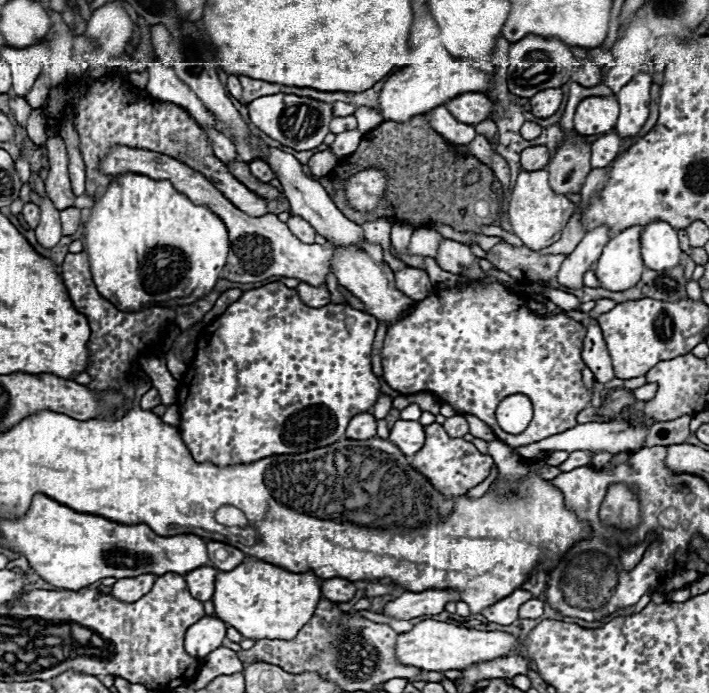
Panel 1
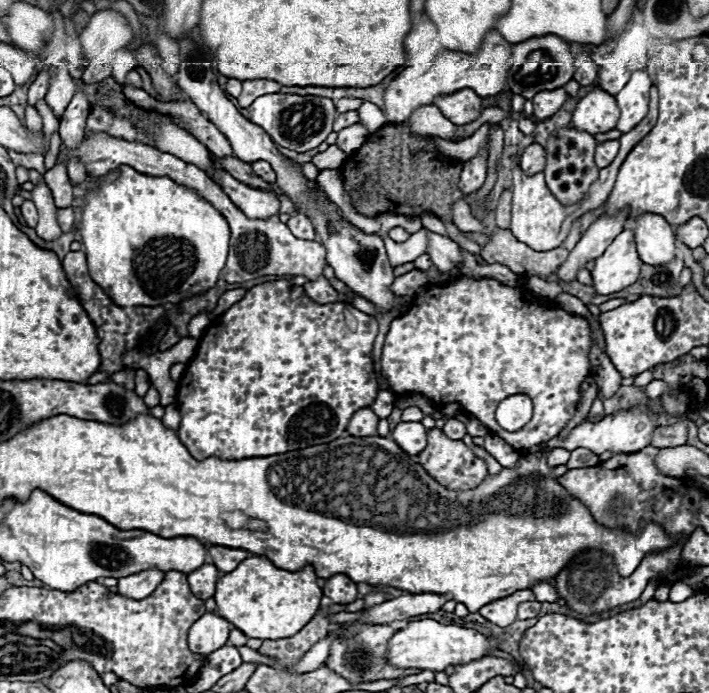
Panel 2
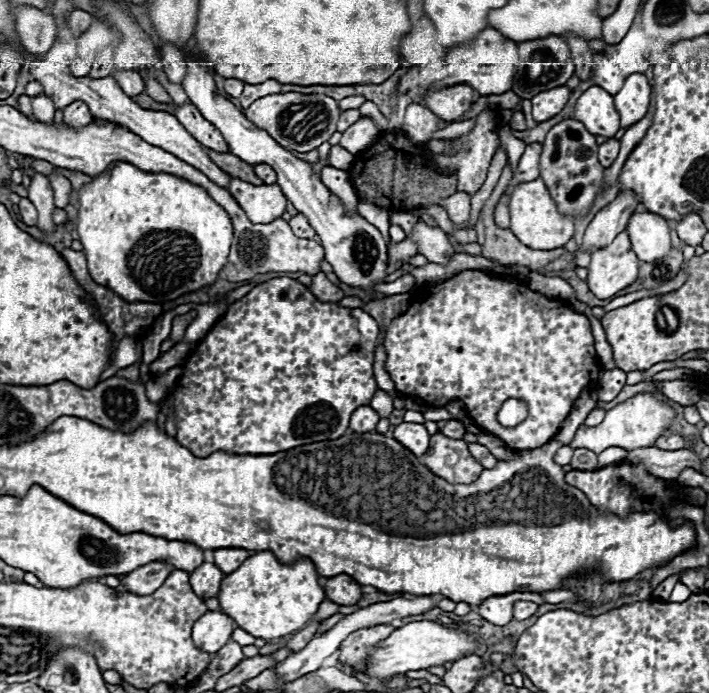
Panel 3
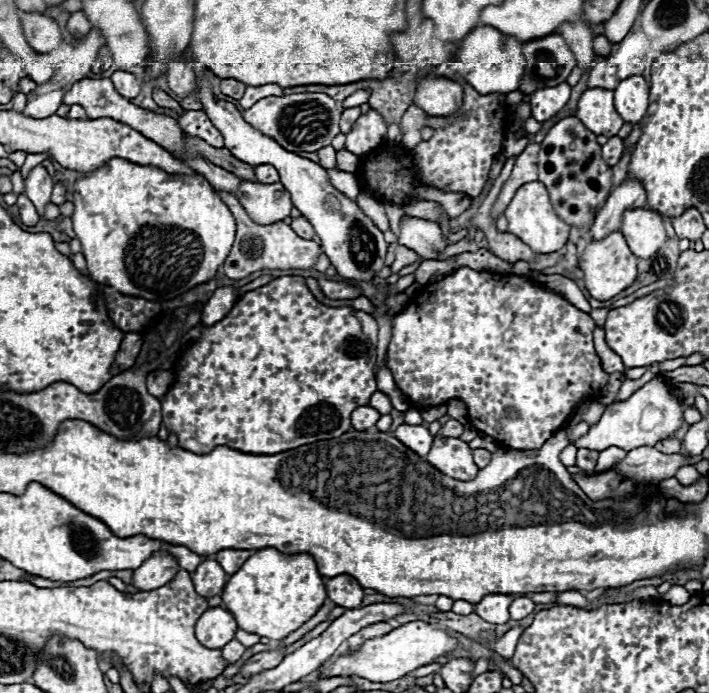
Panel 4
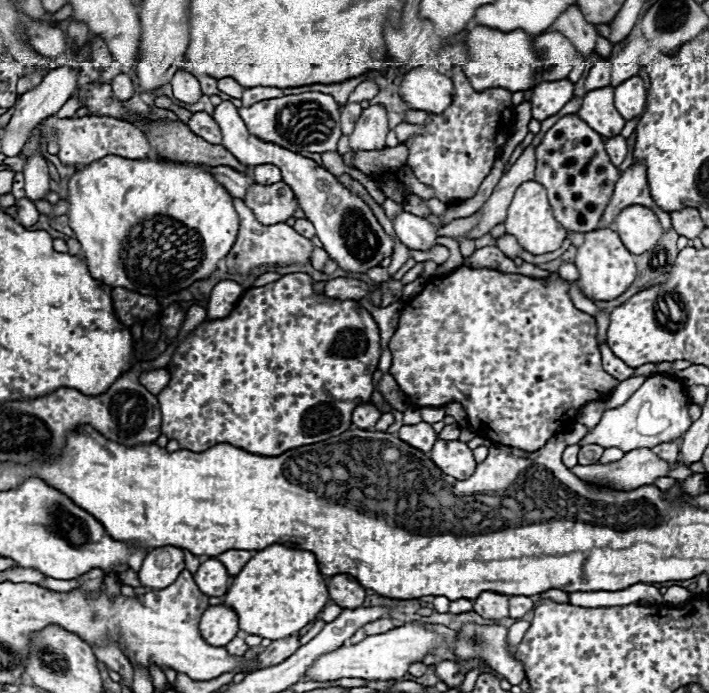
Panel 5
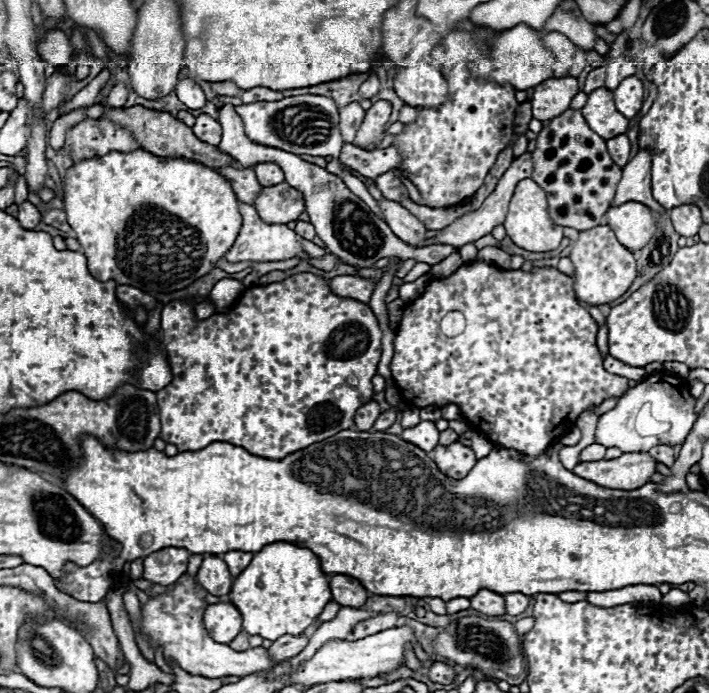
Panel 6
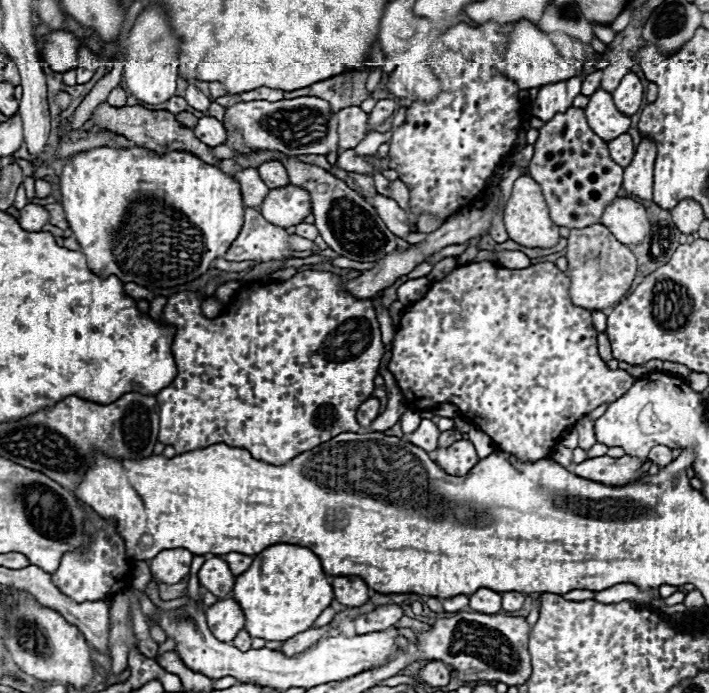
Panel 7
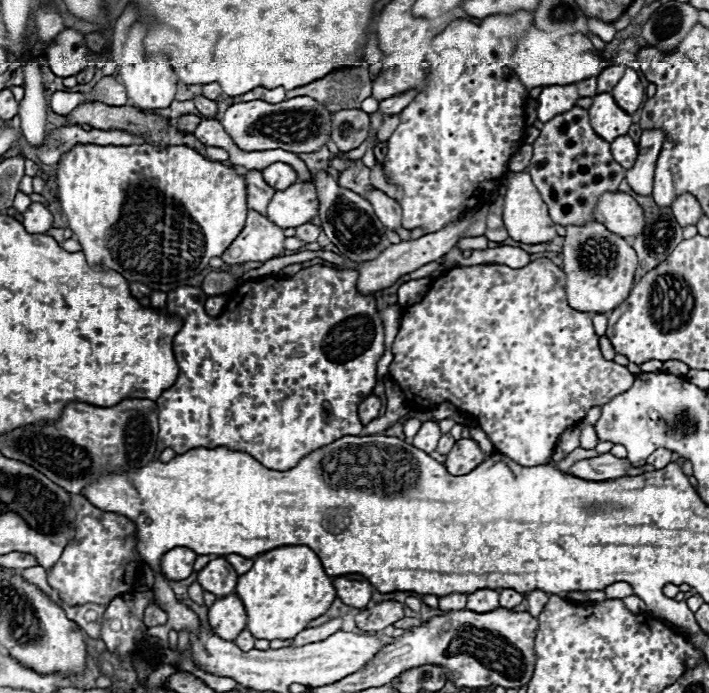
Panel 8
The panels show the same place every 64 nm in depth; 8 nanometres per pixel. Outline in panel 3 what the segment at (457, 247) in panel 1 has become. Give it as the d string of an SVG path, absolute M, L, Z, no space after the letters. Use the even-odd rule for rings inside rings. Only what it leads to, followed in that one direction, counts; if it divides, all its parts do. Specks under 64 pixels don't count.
M418 220L412 232L406 234L406 240L412 240L418 246L418 254L436 264L446 264L454 254L454 246L448 242L446 234L438 226L428 226L422 220Z

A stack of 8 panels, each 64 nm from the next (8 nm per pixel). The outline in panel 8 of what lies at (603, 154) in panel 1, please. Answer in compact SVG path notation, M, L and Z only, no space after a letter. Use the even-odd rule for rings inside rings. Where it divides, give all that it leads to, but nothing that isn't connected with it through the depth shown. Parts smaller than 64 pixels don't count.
M620 136L618 140L614 140L614 142L610 144L610 148L612 148L614 160L616 160L624 170L628 170L628 168L634 166L636 156L638 156L638 148L636 148L636 144L632 142L630 136Z

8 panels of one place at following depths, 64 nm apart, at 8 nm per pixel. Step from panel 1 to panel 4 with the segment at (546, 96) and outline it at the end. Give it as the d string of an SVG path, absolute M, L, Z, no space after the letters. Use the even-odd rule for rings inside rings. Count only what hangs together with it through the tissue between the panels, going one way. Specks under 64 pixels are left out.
M562 82L558 86L548 86L548 88L540 88L532 94L532 118L538 122L544 122L548 118L552 118L556 112L560 112L568 98L570 98L570 84Z

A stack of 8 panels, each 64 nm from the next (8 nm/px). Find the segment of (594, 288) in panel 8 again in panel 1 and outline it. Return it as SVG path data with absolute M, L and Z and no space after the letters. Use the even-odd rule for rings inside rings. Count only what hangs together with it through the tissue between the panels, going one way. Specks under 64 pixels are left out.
M630 226L606 244L594 268L600 288L620 292L632 288L640 280L644 270L640 256L640 232L642 226Z

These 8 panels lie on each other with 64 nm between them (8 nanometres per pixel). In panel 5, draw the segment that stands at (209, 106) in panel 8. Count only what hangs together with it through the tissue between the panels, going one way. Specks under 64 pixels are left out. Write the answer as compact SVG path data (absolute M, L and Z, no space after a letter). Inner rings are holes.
M178 70L172 78L172 90L174 90L174 98L184 102L184 104L196 104L202 96L202 90L200 90L200 84L198 80L184 72L184 70Z

